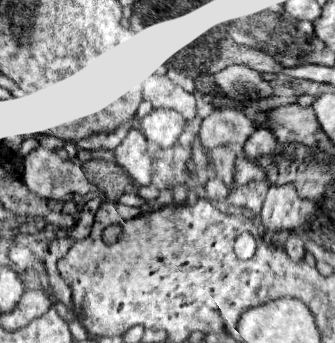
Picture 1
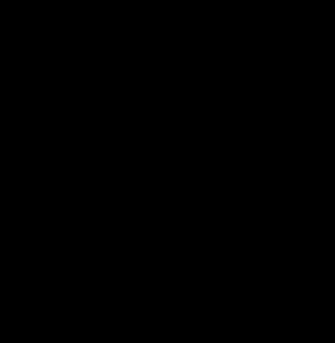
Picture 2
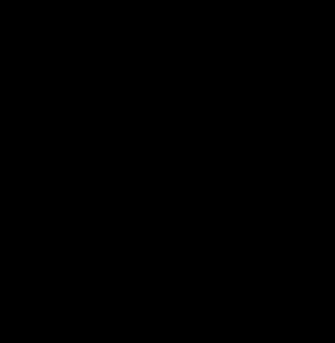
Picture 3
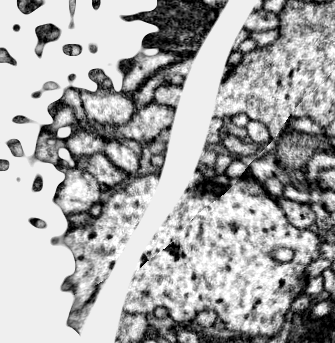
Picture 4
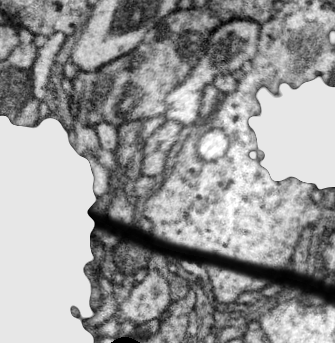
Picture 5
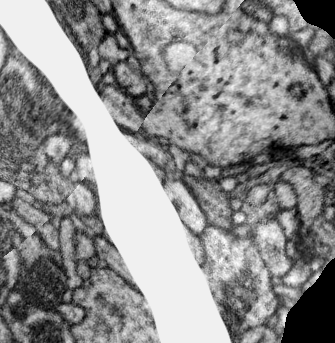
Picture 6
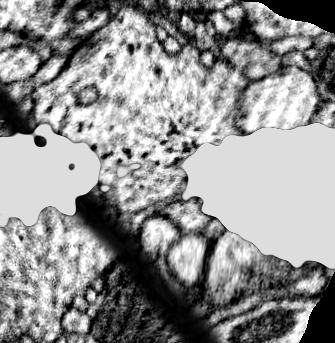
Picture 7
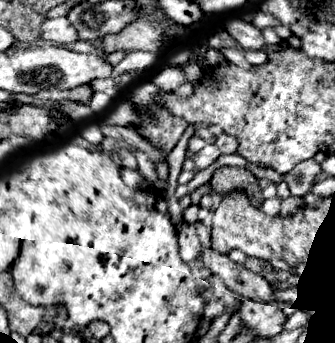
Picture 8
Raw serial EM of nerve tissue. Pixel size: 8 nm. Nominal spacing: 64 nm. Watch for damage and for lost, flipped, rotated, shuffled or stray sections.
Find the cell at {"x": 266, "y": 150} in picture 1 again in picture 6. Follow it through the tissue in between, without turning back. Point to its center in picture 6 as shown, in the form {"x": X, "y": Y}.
{"x": 57, "y": 146}

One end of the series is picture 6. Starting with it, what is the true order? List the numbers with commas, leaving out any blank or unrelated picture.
6, 5, 1, 7, 4, 8

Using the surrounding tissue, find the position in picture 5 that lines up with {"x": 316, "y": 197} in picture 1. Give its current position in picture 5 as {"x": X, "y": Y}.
{"x": 185, "y": 60}

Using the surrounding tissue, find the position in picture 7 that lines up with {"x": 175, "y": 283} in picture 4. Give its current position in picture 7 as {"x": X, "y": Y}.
{"x": 185, "y": 100}

